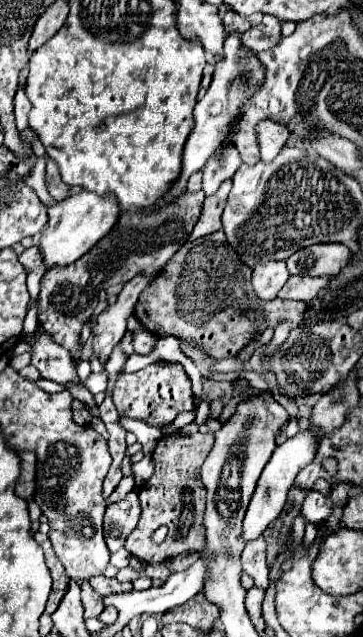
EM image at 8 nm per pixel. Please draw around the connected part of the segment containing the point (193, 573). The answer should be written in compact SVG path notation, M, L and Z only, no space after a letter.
M198 560L188 570L178 572L178 574L170 574L168 580L164 582L164 586L158 586L158 588L152 586L150 590L144 590L138 594L132 594L132 592L110 594L104 598L104 604L114 606L120 612L120 616L132 616L134 618L134 616L142 616L142 614L164 614L164 612L188 602L192 596L196 596L200 592L202 582L204 582L204 560Z

